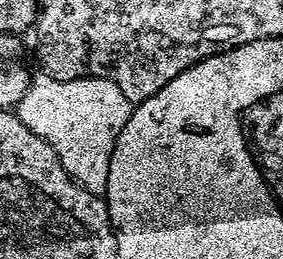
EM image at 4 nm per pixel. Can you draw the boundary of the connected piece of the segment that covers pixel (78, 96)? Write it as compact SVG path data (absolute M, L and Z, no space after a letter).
M42 72L31 74L31 83L21 96L17 113L29 129L41 136L57 152L59 162L87 190L102 195L107 189L111 153L121 128L129 120L132 102L125 92L104 78L53 80Z

